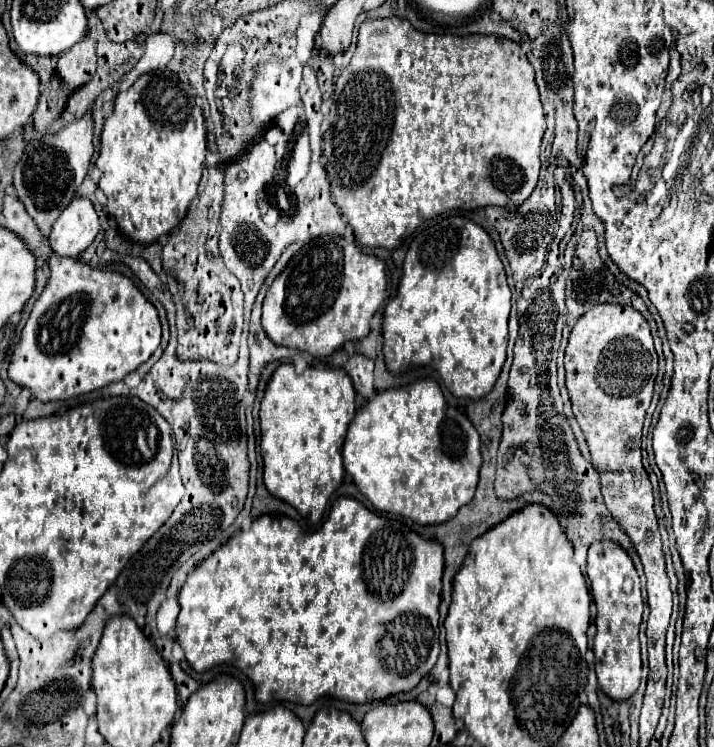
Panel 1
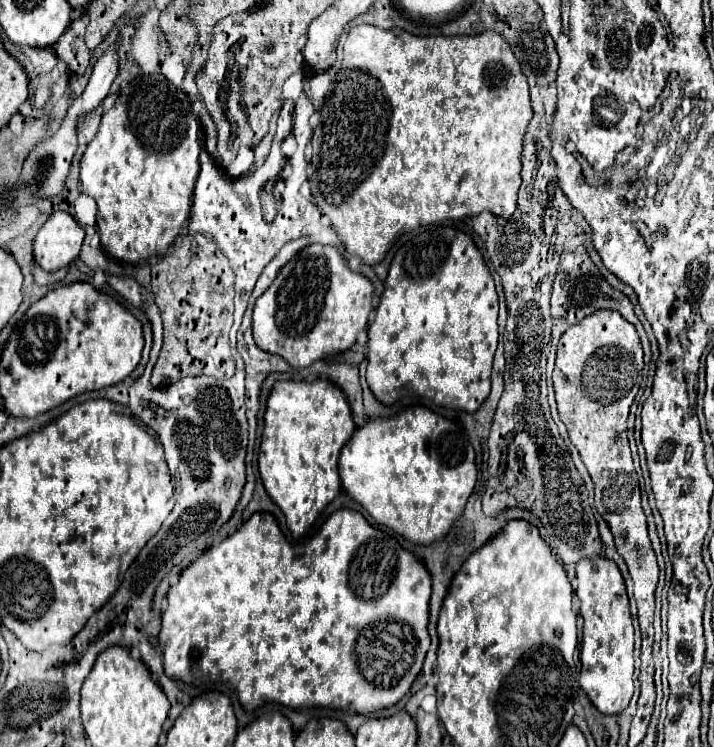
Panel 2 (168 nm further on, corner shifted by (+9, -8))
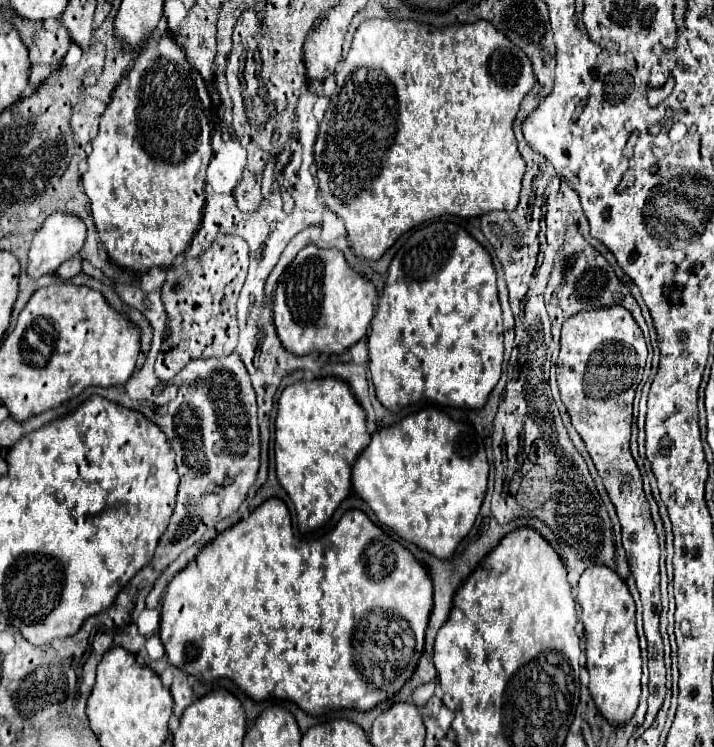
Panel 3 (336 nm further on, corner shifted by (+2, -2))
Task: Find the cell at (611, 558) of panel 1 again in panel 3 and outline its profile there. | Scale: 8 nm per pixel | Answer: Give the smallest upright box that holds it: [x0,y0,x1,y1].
[577,565,641,727]

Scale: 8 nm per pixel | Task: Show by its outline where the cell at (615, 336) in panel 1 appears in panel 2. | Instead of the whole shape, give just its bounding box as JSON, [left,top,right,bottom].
[552,309,658,701]

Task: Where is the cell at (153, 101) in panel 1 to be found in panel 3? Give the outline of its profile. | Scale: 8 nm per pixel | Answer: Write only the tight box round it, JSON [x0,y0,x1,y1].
[83,29,213,273]

